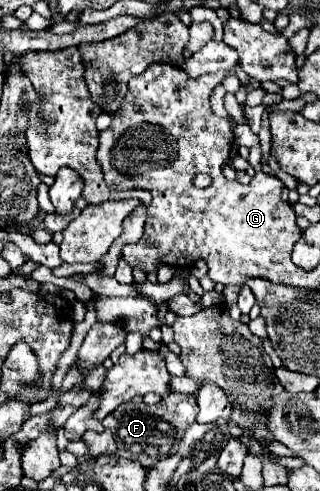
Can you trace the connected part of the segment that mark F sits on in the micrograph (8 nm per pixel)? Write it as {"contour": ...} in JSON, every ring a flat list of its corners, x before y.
{"contour":[[166,394,156,406,148,404,134,404,128,402,124,406,118,406,112,414,108,414,102,424,106,430,114,434,116,446,118,446,118,456,140,462,144,468,156,466,160,458,168,458,176,454,180,440,190,424,196,422,196,398,192,394]]}

